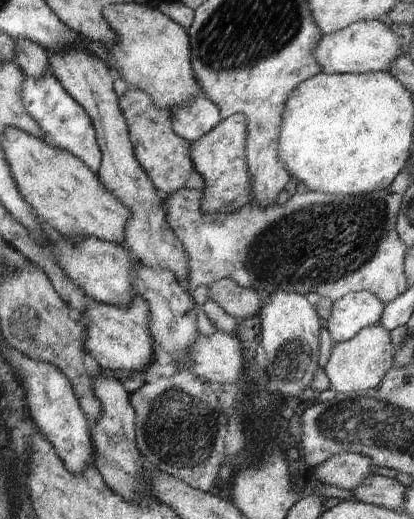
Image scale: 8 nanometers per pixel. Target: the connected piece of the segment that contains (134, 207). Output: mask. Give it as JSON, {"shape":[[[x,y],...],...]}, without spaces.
{"shape":[[[72,46],[68,50],[58,50],[58,52],[50,52],[50,50],[45,52],[52,66],[50,68],[52,75],[92,118],[98,145],[102,150],[102,162],[98,173],[102,186],[106,186],[106,190],[110,190],[110,194],[114,194],[130,210],[130,222],[126,222],[125,248],[131,251],[142,266],[148,266],[150,270],[166,270],[174,274],[174,280],[186,292],[191,293],[188,288],[190,282],[186,278],[188,276],[186,250],[182,248],[182,242],[178,242],[174,230],[168,226],[164,200],[157,194],[156,186],[134,155],[128,126],[113,88],[115,75],[102,60],[94,58],[94,54],[90,54],[82,46]]]}

